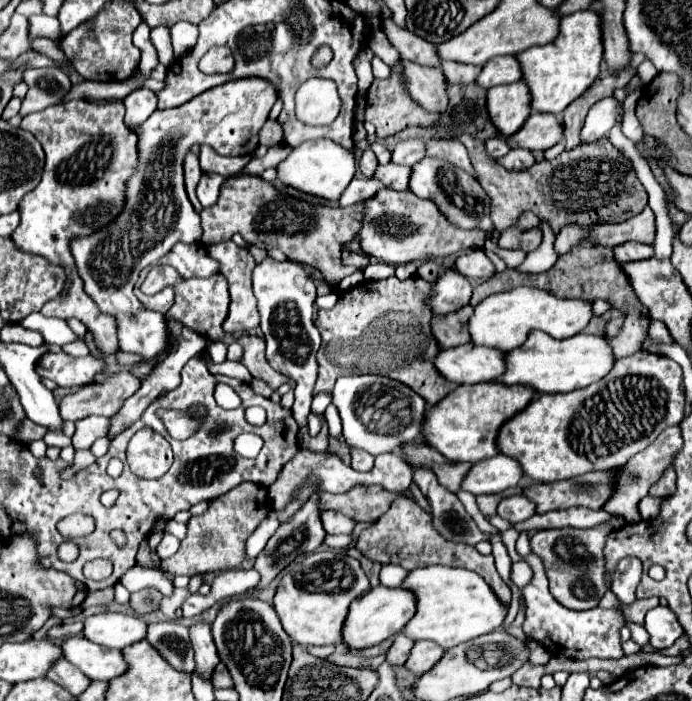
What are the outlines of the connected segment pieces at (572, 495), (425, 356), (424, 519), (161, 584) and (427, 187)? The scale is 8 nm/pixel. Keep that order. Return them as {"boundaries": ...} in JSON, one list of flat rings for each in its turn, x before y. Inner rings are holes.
{"boundaries":[[[594,471,554,483,534,483,534,487,526,491,526,497,536,503,538,513,570,507,602,509,614,493,614,473,616,471]],[[410,277,406,281,402,281,402,299,386,299,382,297,382,293,376,293,376,285,368,285,372,281,366,281,366,285,356,285,348,291,340,293,338,303,326,311,320,309,318,317,314,321,314,325,318,327,320,335,322,335,322,349,318,355,318,363,320,363,320,373,316,379,316,385,312,389,312,395,316,393,332,393,334,383,338,377,342,375,362,375,362,373,374,373,374,375,384,375,396,381,406,383,410,389,414,389,418,395,422,395,428,405,436,405,440,399,444,399,450,391,454,391,458,387,458,383,452,385,452,381,444,379,436,369,434,369,434,357,442,351,436,337,432,335,430,329,430,309,426,307,426,295,430,295,430,283,420,279,420,277]],[[398,497,392,507,368,529,362,531,358,537,356,549,360,549,366,557,380,561,380,563,398,563,406,569,416,569,416,567,428,567,428,565,448,565,448,567,464,567,470,571,476,571,490,583,494,593,510,605,510,587,500,579,496,567,494,567,494,557,492,555,480,555,472,545,468,543,456,543,450,539,444,539,432,523,432,515,426,513,420,505,416,505,410,499]],[[134,565,132,569,128,569,120,579,120,583,130,591,140,591,146,587,158,589,163,595,170,596,174,592,174,587,170,579,166,577,166,573,158,567,142,567,142,565]],[[424,157,420,163,414,165,410,191,422,195,424,199,434,199,438,207,442,207,442,211,446,211,446,215,450,215,450,219,454,219,454,223,458,223,460,227,482,227,488,235,494,229,490,221,490,197,486,195,478,179,452,163,436,157]]]}

